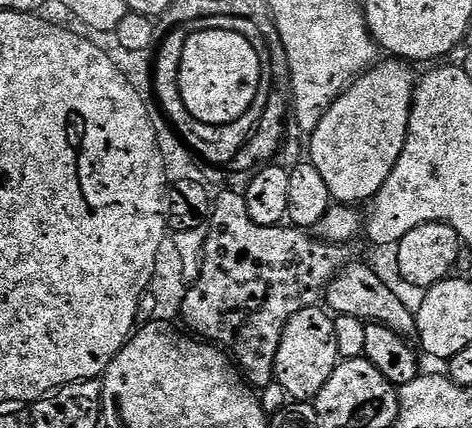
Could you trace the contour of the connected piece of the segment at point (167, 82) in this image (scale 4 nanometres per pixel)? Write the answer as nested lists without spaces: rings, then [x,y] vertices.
[[[184,27],[170,31],[162,38],[155,50],[152,84],[156,90],[156,100],[166,121],[178,132],[181,140],[201,162],[209,161],[212,165],[228,167],[238,155],[238,151],[242,151],[242,147],[250,140],[252,132],[258,127],[264,113],[270,109],[274,75],[270,71],[261,72],[260,95],[254,99],[254,103],[248,108],[246,115],[242,115],[229,125],[203,125],[198,119],[194,119],[194,115],[190,115],[190,111],[186,111],[186,103],[182,103],[180,60],[182,59],[182,51],[186,48],[188,34],[189,30]]]

